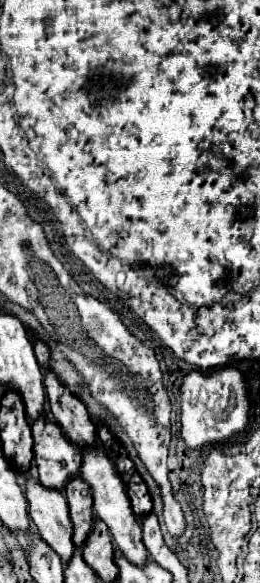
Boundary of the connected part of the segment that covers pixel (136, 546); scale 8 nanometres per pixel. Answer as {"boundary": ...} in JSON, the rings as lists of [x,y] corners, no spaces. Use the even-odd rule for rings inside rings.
{"boundary":[[[101,446],[87,448],[87,452],[83,452],[81,478],[91,486],[93,512],[95,512],[95,516],[99,516],[107,524],[113,540],[117,540],[117,548],[127,556],[127,560],[143,566],[147,560],[147,548],[141,540],[141,524],[131,510],[131,502],[129,502],[127,490],[123,488],[123,480],[119,480],[119,472],[115,472],[115,466],[111,464],[111,460],[107,460],[107,454]]]}

